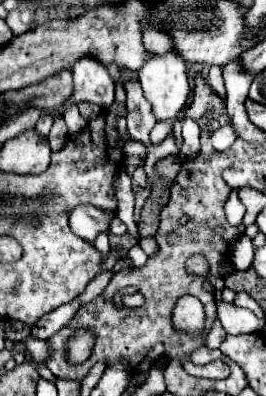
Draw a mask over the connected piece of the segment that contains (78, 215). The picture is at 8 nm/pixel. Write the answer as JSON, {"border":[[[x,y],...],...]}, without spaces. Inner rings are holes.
{"border":[[[78,206],[70,212],[70,228],[82,240],[94,244],[96,236],[110,230],[110,222],[116,218],[116,210],[100,210],[96,206]]]}

